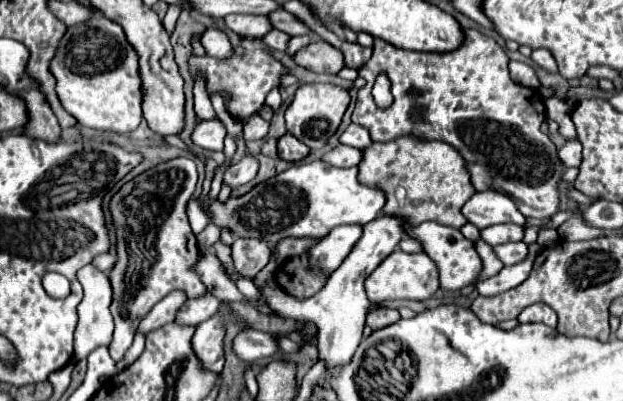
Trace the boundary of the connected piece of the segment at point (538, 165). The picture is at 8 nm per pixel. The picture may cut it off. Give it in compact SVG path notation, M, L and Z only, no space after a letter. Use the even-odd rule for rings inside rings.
M470 30L464 32L460 48L440 54L400 50L384 40L374 40L374 54L358 70L358 74L366 80L366 86L358 90L352 122L368 128L374 142L390 142L400 136L446 142L464 158L476 190L496 190L508 194L526 218L552 218L560 210L560 176L564 172L564 164L560 164L558 148L550 136L540 132L540 124L546 118L544 98L538 90L520 86L510 78L508 56L494 38L484 36L478 30ZM378 74L386 74L392 82L394 104L386 110L378 108L372 98L372 86ZM414 106L422 108L419 120L411 116Z

